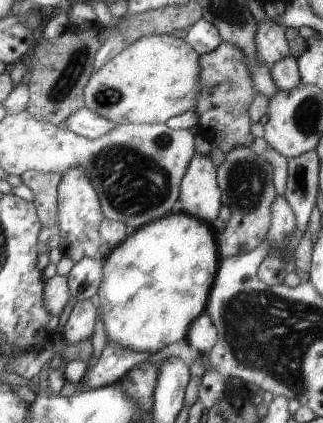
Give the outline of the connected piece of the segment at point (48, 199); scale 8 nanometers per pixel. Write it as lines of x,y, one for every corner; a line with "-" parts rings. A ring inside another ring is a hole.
31,170
19,175
22,182
34,195
36,215
42,227
57,223
57,187
60,173
38,173

